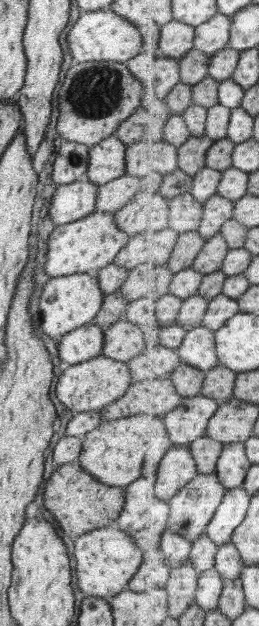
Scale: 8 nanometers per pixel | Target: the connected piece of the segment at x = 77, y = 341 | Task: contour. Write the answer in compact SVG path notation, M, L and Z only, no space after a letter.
M90 322L64 334L57 343L60 360L73 366L102 354L104 329Z

